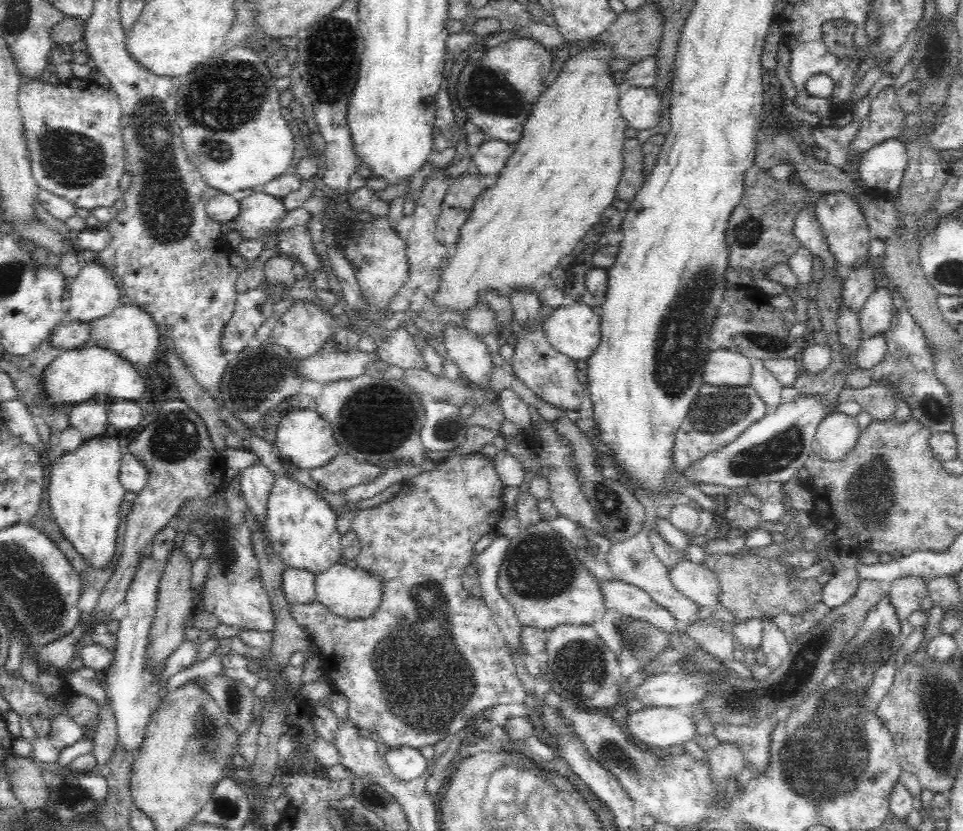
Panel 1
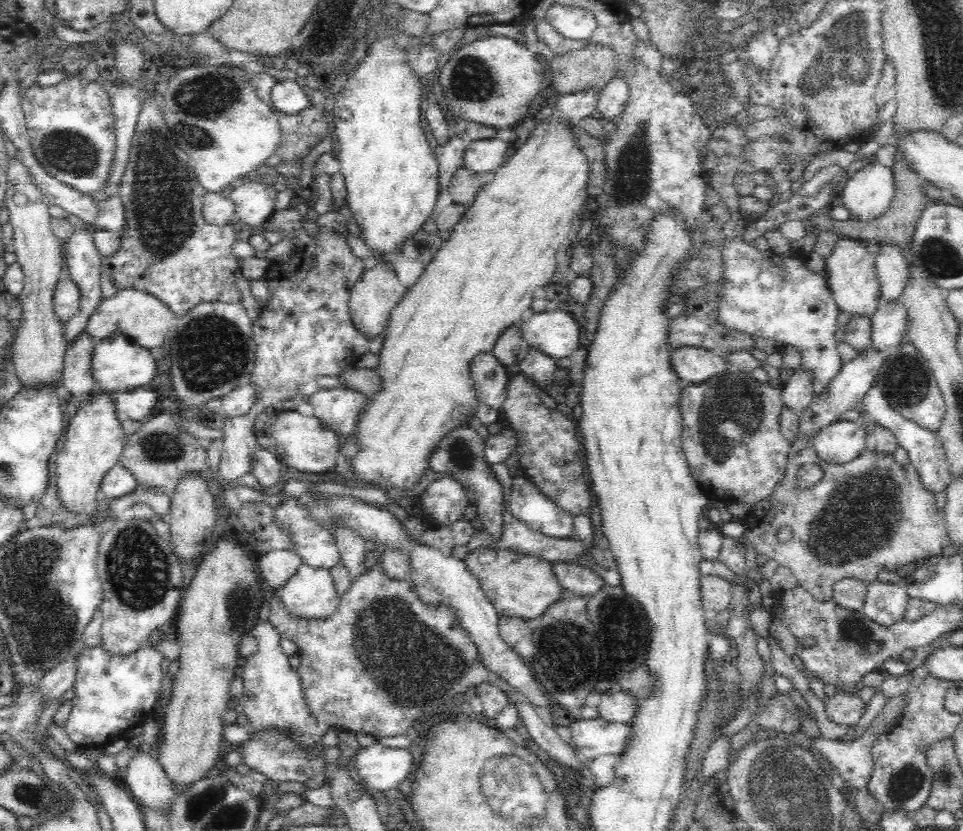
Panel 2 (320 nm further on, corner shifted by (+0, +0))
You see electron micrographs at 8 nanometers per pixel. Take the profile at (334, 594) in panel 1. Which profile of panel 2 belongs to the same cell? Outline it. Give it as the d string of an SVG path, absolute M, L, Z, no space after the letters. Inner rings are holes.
M300 564L297 572L276 592L288 613L308 620L320 620L336 612L340 602L328 570Z

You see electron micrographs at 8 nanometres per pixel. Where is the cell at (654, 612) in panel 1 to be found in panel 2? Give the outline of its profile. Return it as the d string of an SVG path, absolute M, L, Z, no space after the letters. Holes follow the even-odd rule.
M550 562L555 578L566 594L590 597L605 586L602 578L577 562Z

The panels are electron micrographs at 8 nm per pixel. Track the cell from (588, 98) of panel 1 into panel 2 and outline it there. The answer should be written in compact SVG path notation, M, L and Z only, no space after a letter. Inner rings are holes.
M543 121L536 126L527 142L509 159L508 164L501 166L491 180L483 186L476 195L472 208L456 224L451 235L442 243L439 251L433 256L432 261L425 266L422 276L407 290L403 299L391 312L391 318L385 332L382 334L382 348L378 352L378 364L374 371L380 379L380 386L376 392L366 396L364 410L358 414L356 428L354 428L354 440L358 446L355 456L349 461L350 470L359 482L366 486L378 488L388 492L389 489L410 492L416 484L422 481L426 472L431 470L430 455L439 447L439 442L454 429L468 427L470 419L475 416L479 400L475 396L474 383L471 380L470 367L475 356L491 353L504 329L512 325L522 323L525 310L531 308L532 293L540 287L546 286L552 275L556 272L556 252L566 250L576 243L576 234L580 228L580 222L584 218L584 200L586 200L586 181L588 181L588 164L582 149L576 145L572 133L568 131L568 123L564 121Z

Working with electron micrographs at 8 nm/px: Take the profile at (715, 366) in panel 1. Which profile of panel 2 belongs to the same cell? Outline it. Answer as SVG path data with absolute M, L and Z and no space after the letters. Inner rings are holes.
M680 347L670 352L670 365L676 378L698 384L728 368L723 355L716 355L702 347Z

